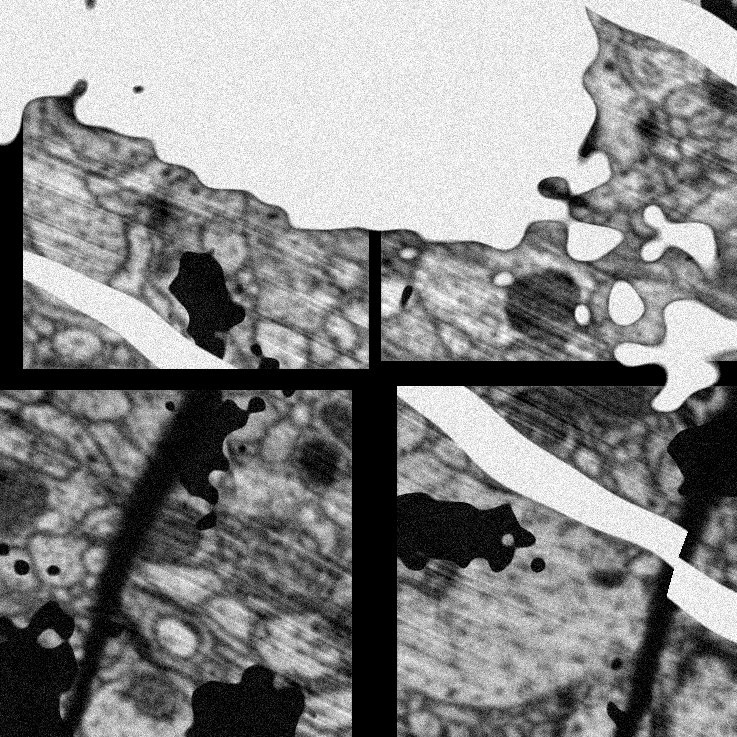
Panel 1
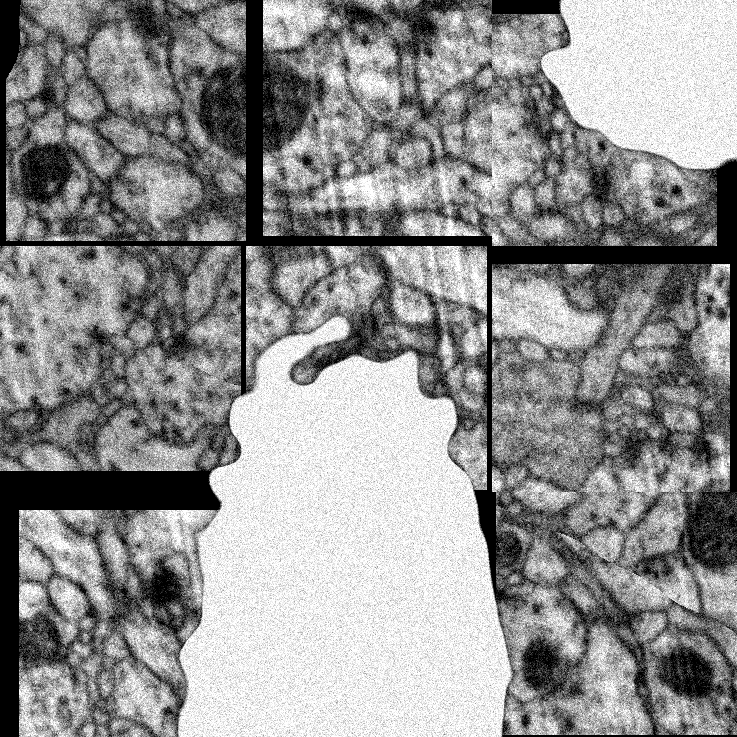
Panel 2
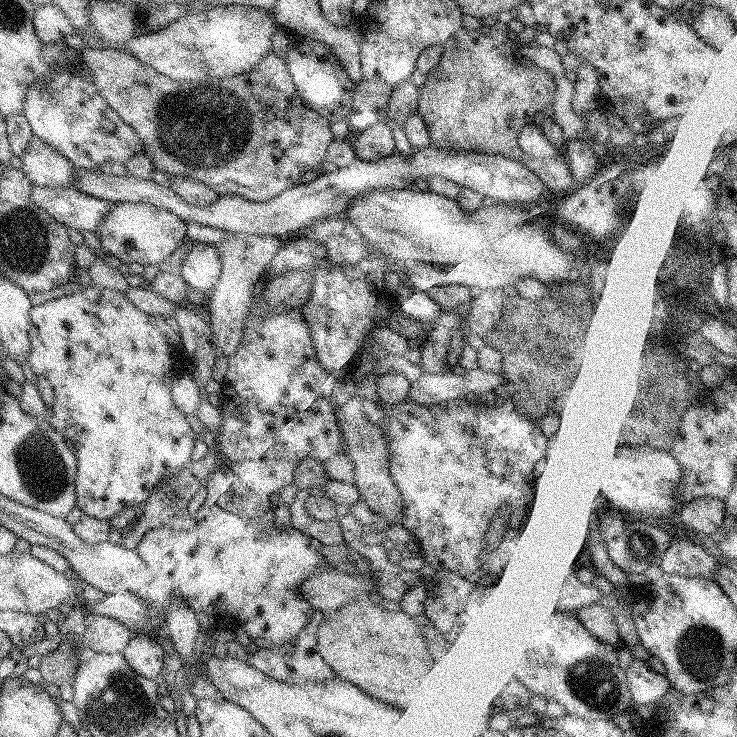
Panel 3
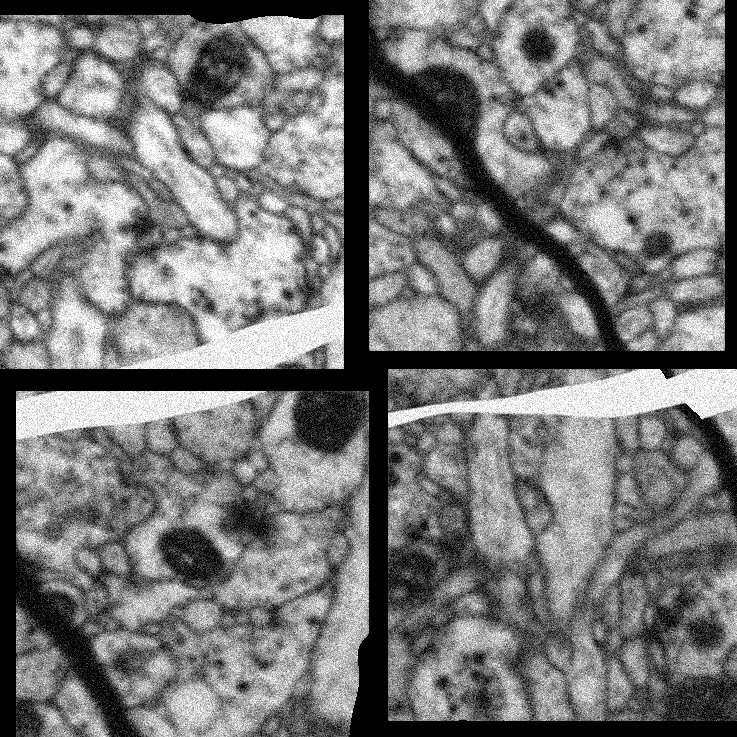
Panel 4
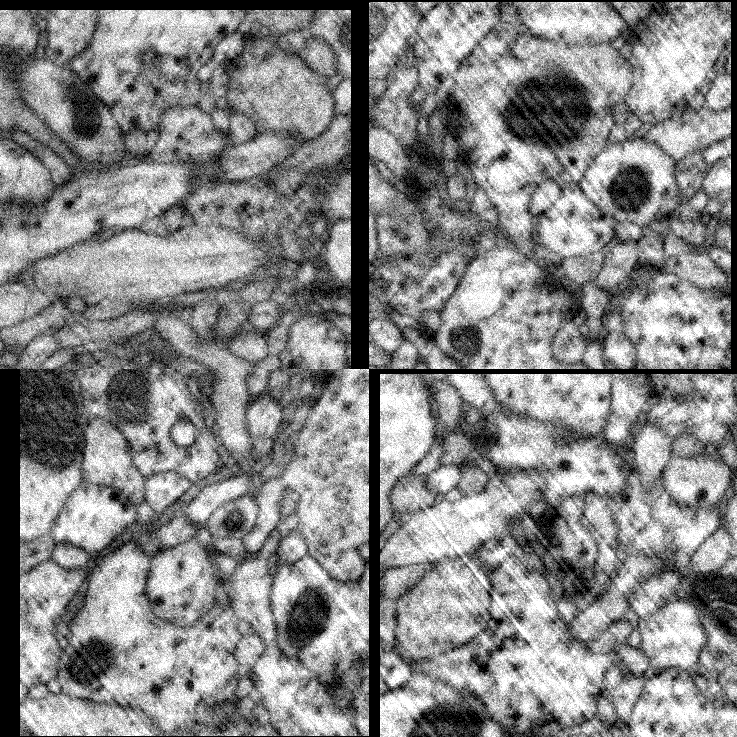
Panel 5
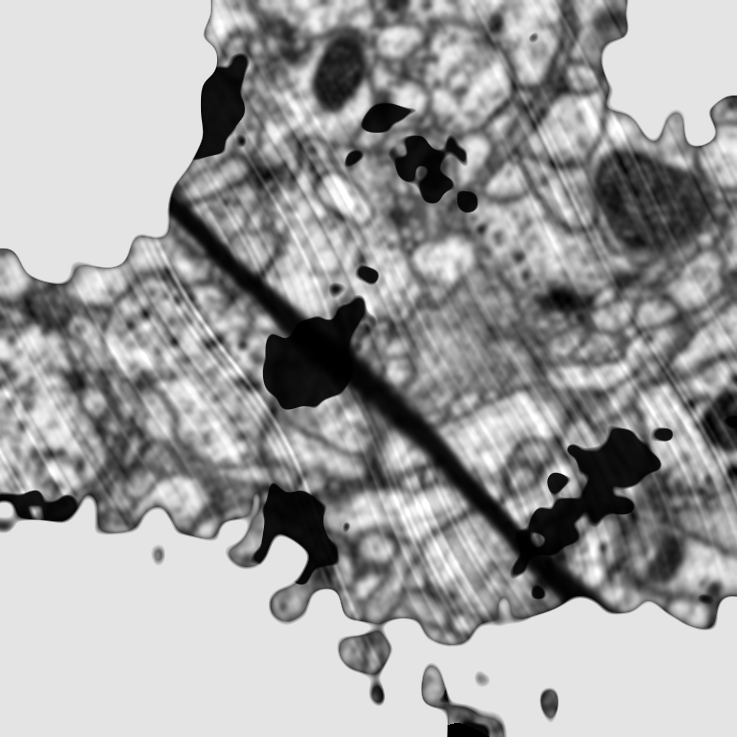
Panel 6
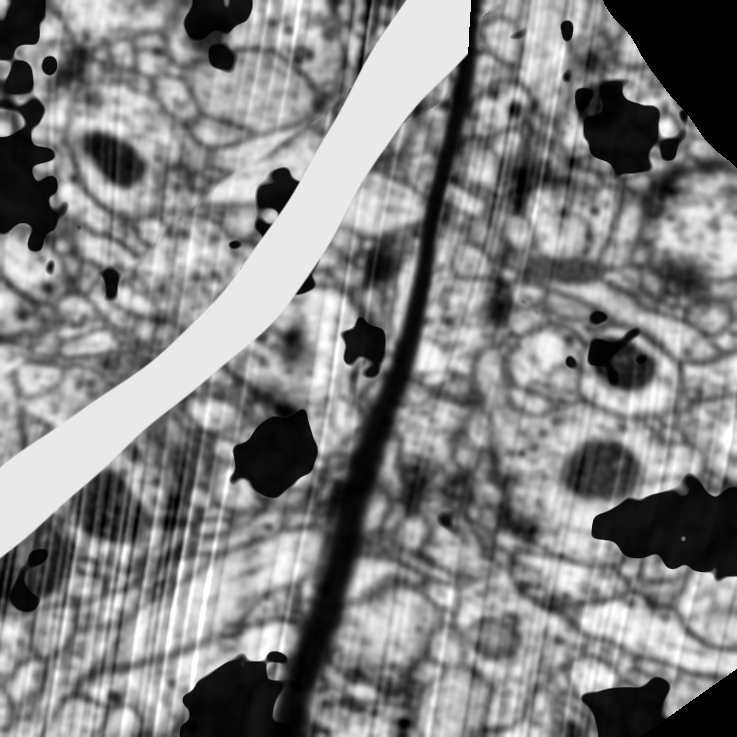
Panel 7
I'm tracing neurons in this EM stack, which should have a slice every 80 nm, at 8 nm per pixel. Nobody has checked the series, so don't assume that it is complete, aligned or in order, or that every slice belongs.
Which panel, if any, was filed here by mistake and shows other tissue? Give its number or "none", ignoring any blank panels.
1

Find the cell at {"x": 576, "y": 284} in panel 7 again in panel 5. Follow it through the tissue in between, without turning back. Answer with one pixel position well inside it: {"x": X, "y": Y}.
{"x": 690, "y": 171}

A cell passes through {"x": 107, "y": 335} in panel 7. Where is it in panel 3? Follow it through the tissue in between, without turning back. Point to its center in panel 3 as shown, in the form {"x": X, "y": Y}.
{"x": 683, "y": 559}

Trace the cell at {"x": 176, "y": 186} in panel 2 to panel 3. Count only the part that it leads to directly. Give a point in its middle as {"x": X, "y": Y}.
{"x": 136, "y": 234}

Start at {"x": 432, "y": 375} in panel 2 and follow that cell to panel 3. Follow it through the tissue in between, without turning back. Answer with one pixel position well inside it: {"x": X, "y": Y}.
{"x": 434, "y": 348}

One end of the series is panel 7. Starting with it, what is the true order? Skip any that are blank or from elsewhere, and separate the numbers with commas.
7, 5, 4, 6, 2, 3

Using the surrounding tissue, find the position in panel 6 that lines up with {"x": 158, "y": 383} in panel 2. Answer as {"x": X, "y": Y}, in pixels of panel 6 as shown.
{"x": 137, "y": 328}

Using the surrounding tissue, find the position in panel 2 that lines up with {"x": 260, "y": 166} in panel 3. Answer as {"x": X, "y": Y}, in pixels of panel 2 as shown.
{"x": 299, "y": 150}

